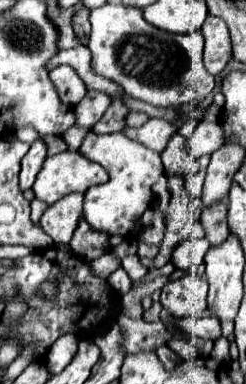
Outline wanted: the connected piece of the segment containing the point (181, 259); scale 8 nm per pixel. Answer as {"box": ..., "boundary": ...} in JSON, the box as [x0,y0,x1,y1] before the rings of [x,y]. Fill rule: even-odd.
{"box":[172,239,210,269],"boundary":[[[202,239],[202,251],[198,247],[200,243],[194,243],[194,241],[182,241],[174,253],[172,253],[172,263],[178,267],[178,269],[190,269],[190,267],[198,267],[202,261],[204,261],[204,255],[210,247],[210,243],[206,239]]]}

